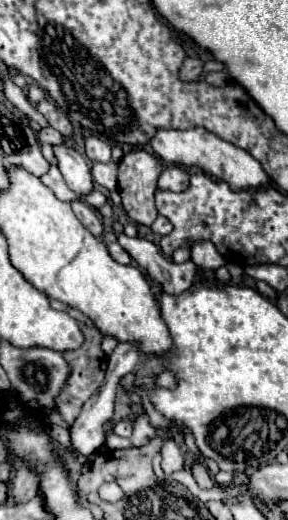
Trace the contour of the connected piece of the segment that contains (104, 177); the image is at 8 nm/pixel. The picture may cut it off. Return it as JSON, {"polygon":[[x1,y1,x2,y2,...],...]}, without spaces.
{"polygon":[[113,161,93,163,93,177,101,187,115,191,117,189,117,163,113,163]]}

